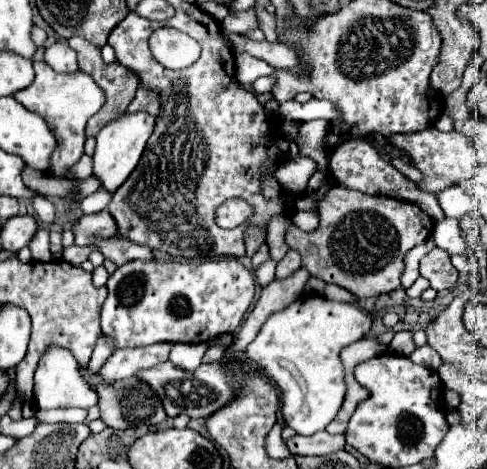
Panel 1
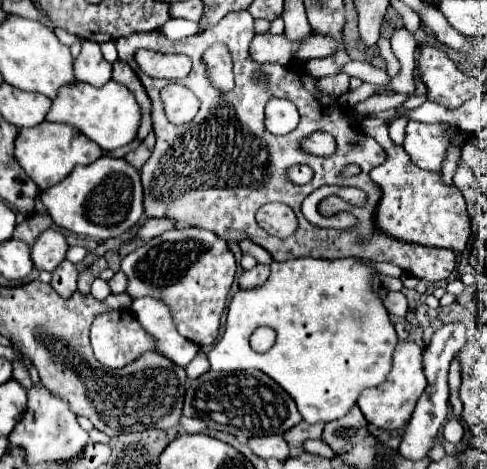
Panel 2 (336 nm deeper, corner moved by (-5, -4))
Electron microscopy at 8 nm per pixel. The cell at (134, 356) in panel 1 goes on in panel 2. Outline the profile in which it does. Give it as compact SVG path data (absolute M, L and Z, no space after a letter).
M138 298L132 302L130 310L138 318L146 334L154 340L158 354L166 356L168 360L182 368L190 364L200 346L182 338L178 330L174 330L170 310L166 310L162 302L154 302L154 298Z

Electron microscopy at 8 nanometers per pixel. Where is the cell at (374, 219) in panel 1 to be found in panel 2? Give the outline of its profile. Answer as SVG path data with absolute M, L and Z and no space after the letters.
M364 118L364 132L378 140L378 144L386 150L388 158L384 164L373 168L369 175L382 188L382 198L374 212L376 230L420 246L432 248L448 248L452 252L462 252L470 238L470 214L464 204L464 196L458 188L442 182L442 172L430 172L418 168L406 150L394 144L388 136L388 122L380 118Z

